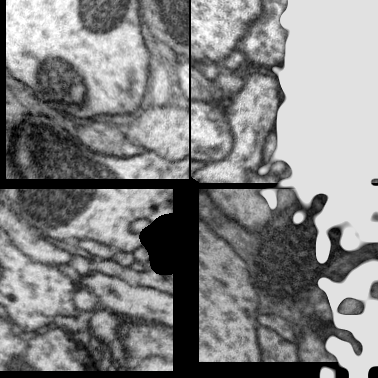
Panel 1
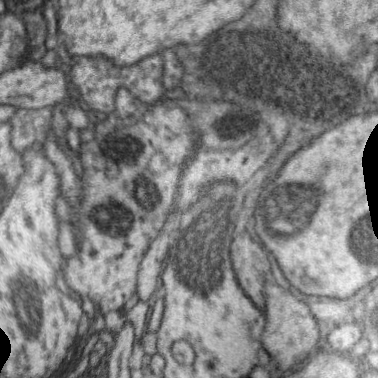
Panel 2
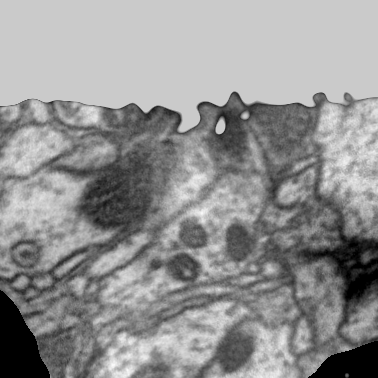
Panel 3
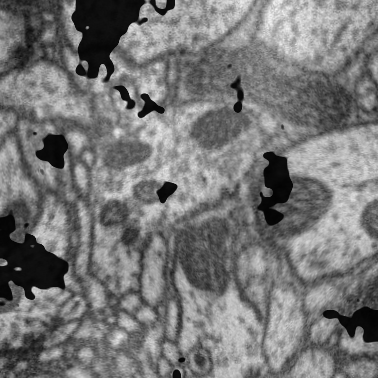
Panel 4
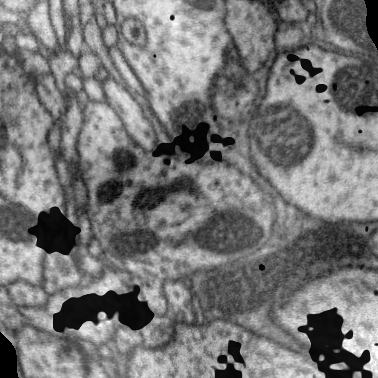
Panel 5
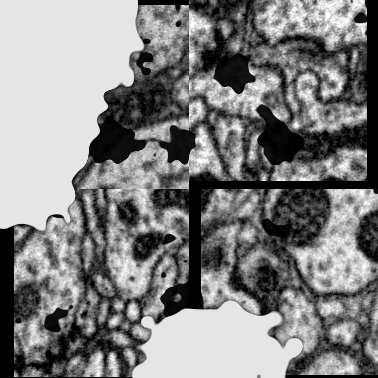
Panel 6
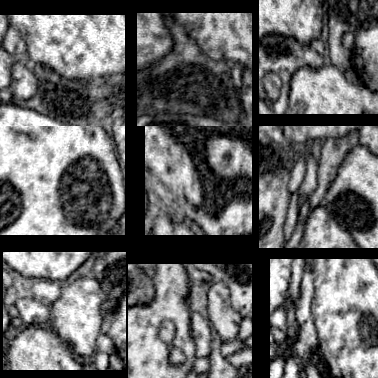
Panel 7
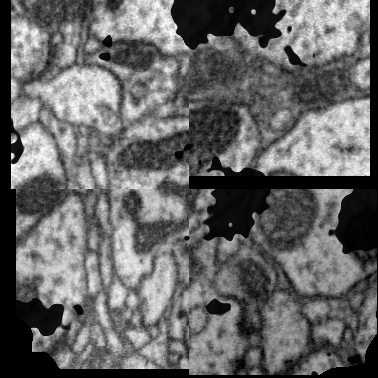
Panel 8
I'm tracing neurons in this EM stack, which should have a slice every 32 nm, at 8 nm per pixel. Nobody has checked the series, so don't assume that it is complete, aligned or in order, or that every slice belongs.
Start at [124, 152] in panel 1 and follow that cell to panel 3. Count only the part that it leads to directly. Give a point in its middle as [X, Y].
[93, 152]

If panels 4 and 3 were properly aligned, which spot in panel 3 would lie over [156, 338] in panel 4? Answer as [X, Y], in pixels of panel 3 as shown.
[57, 288]

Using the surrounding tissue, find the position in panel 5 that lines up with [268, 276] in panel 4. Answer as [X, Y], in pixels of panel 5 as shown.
[247, 85]

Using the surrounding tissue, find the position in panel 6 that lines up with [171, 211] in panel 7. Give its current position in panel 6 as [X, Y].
[236, 220]

